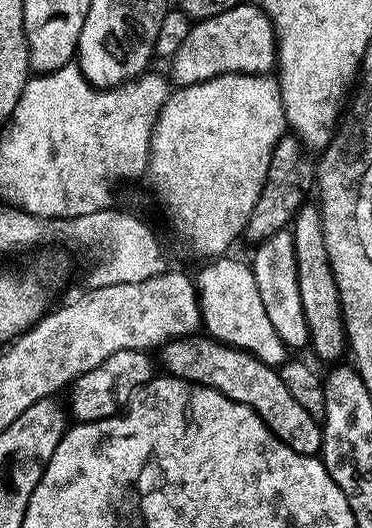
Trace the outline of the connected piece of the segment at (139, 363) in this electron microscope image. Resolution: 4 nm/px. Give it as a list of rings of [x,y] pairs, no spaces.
[[[116,350],[96,370],[88,370],[80,378],[76,378],[73,384],[69,385],[70,404],[68,400],[68,412],[79,424],[106,420],[110,416],[119,415],[120,407],[140,386],[144,386],[156,375],[156,360],[149,351],[146,350]]]

